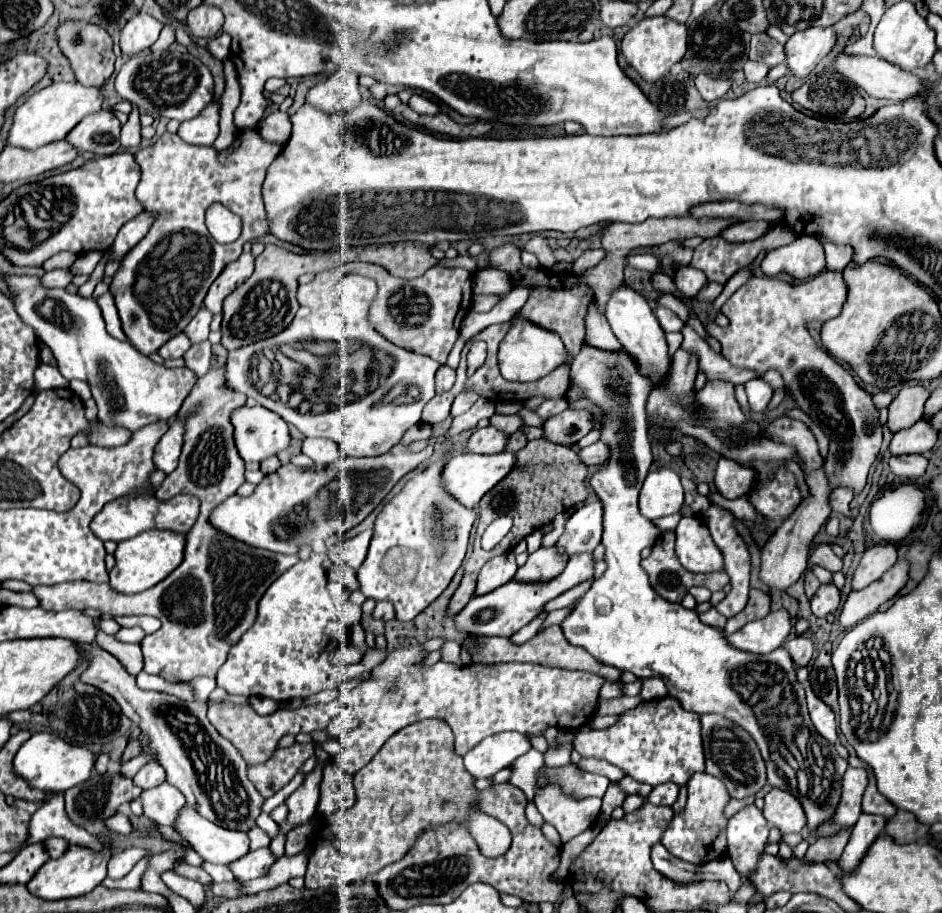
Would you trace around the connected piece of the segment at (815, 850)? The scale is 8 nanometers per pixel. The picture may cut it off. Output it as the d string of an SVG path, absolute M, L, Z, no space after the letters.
M843 828L837 834L831 834L831 836L825 836L825 838L815 840L809 846L809 852L805 854L805 860L825 862L825 860L837 858L839 854L843 854L843 848L845 848L845 844L849 840L849 834L851 834L851 828Z

